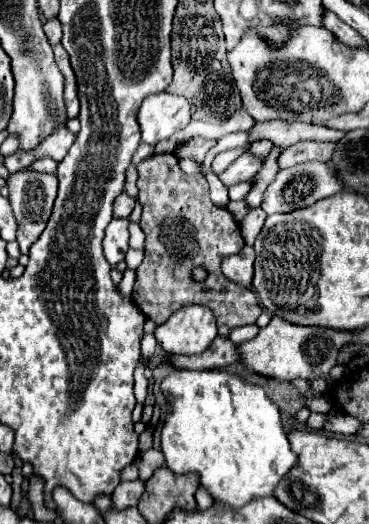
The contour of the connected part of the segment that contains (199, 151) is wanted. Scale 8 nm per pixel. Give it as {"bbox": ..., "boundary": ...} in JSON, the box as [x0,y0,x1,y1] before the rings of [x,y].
{"bbox":[176,136,216,163],"boundary":[[[196,136],[190,139],[176,154],[179,159],[191,158],[202,163],[205,154],[216,145],[216,140],[205,140],[202,137]]]}

